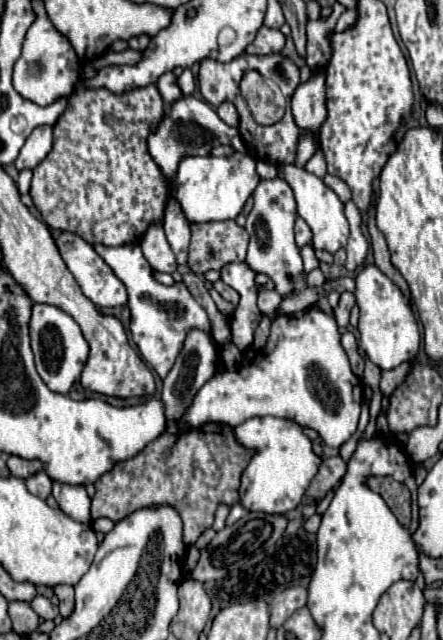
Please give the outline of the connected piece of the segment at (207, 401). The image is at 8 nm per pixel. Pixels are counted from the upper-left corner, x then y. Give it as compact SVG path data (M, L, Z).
M307 308L301 314L303 318L293 318L295 314L275 318L271 326L271 336L267 344L261 348L261 354L257 352L257 356L245 368L241 366L235 372L221 370L209 382L205 382L205 386L195 394L185 414L177 420L179 430L191 430L207 422L229 424L235 428L249 418L279 416L289 418L303 428L313 428L315 432L319 432L327 446L339 448L341 444L345 444L357 430L363 398L355 398L355 386L359 386L361 380L351 372L347 354L339 342L339 328L335 318L313 308Z

